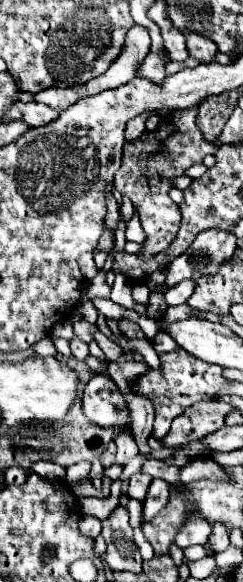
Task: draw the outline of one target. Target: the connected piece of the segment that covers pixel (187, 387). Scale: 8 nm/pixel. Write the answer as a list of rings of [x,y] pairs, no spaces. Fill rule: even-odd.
[[[175,350],[169,354],[161,356],[161,366],[163,370],[157,372],[149,372],[145,376],[139,378],[139,384],[135,384],[135,390],[139,390],[139,394],[147,396],[153,400],[155,404],[155,426],[153,426],[153,438],[163,438],[169,430],[169,424],[175,416],[183,414],[185,408],[189,408],[191,404],[199,402],[199,400],[213,400],[215,394],[227,384],[227,380],[223,378],[223,368],[219,366],[211,366],[207,362],[199,362],[199,358],[187,354],[185,350]]]

